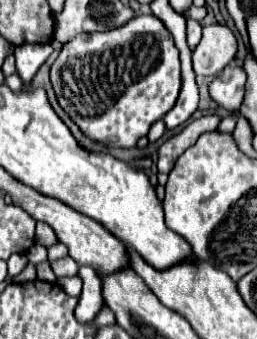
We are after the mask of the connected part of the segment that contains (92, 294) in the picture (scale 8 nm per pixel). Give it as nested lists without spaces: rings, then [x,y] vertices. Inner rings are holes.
[[[80,267],[78,277],[82,279],[82,295],[74,313],[80,323],[88,323],[100,311],[102,305],[102,295],[100,295],[102,279],[90,267]]]

